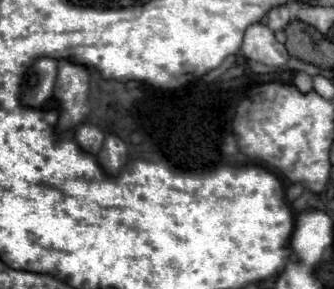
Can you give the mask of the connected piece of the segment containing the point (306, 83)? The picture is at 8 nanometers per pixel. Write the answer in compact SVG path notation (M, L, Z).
M297 71L293 75L293 85L301 91L301 93L309 93L313 89L313 81L311 81L311 75L305 73L305 71Z

